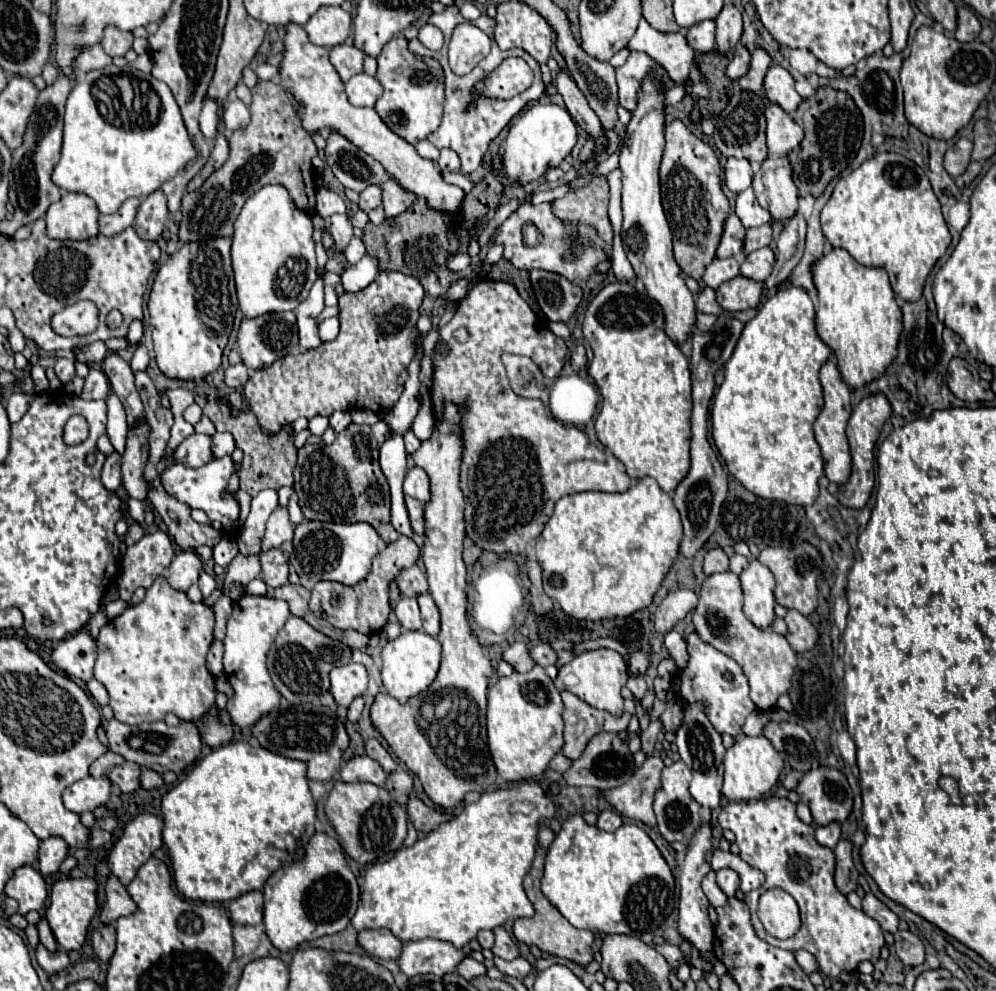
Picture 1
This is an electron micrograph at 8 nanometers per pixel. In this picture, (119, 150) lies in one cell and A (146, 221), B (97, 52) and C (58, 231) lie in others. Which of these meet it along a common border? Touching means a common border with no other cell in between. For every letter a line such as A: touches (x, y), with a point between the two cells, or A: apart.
A: touches (150, 193)
B: touches (94, 69)
C: touches (86, 195)

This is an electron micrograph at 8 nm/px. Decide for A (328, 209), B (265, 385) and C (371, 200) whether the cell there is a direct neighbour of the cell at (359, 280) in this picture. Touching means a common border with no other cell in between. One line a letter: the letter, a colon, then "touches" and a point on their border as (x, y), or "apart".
A: apart
B: touches (364, 288)
C: apart

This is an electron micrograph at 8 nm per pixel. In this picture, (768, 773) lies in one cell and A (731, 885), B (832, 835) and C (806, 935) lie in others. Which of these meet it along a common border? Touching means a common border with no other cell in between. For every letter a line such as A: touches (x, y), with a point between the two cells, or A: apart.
A: apart
B: apart
C: touches (747, 800)

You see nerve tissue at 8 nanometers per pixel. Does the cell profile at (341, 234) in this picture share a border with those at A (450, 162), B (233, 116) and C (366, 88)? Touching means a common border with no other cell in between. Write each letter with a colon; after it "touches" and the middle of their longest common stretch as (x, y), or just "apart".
A: apart
B: apart
C: apart

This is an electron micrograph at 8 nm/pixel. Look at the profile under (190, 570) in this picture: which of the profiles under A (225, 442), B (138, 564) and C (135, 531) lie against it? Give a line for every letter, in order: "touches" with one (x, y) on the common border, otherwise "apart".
A: apart
B: touches (170, 562)
C: apart

